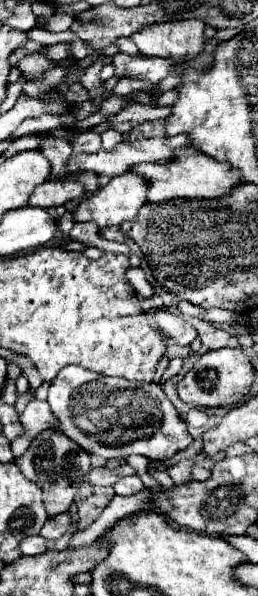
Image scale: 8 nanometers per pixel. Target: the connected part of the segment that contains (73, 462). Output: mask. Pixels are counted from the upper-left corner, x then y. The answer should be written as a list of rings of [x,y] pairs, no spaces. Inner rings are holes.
[[[46,428],[42,430],[30,444],[30,448],[16,460],[20,472],[30,478],[32,482],[42,486],[44,492],[44,506],[48,516],[56,516],[60,512],[66,512],[72,504],[78,484],[84,480],[84,476],[90,472],[90,454],[82,450],[74,440],[66,438],[64,432]],[[40,454],[40,458],[38,458]]]

